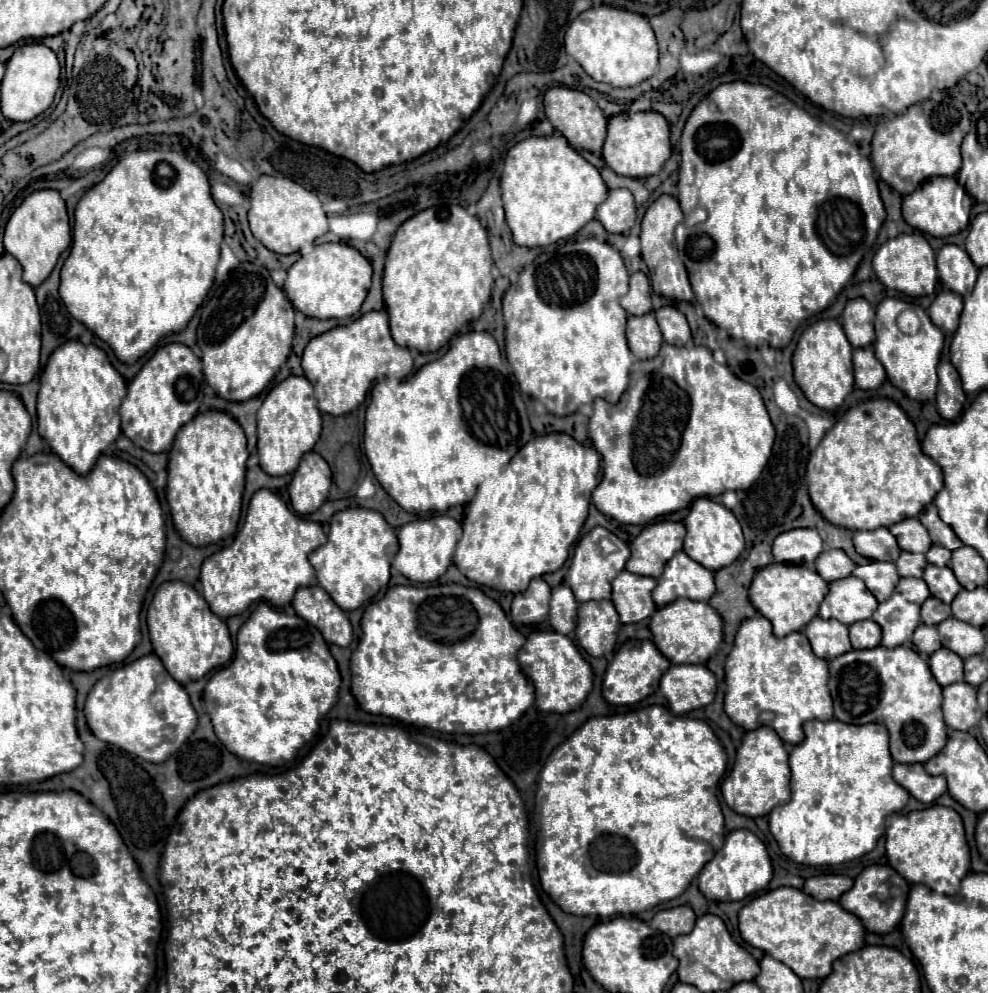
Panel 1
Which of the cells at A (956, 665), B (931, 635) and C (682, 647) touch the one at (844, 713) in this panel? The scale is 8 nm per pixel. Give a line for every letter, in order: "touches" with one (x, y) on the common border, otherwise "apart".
A: touches (932, 673)
B: touches (916, 649)
C: apart

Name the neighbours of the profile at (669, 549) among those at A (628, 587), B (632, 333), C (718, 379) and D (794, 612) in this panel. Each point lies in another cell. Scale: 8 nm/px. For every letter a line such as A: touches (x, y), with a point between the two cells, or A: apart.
A: touches (640, 574)
B: apart
C: touches (653, 521)
D: apart

